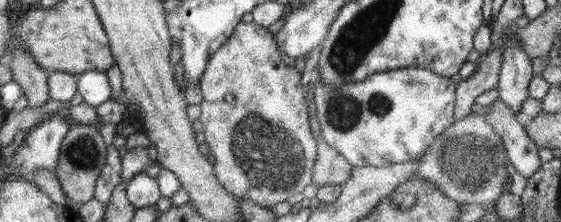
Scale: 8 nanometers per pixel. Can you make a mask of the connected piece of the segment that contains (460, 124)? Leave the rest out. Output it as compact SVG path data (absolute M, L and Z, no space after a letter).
M469 113L465 118L455 121L443 134L440 134L424 156L419 158L419 168L411 179L426 180L437 185L445 196L464 204L489 204L497 202L503 194L503 182L511 176L507 171L508 158L501 139L483 114Z

